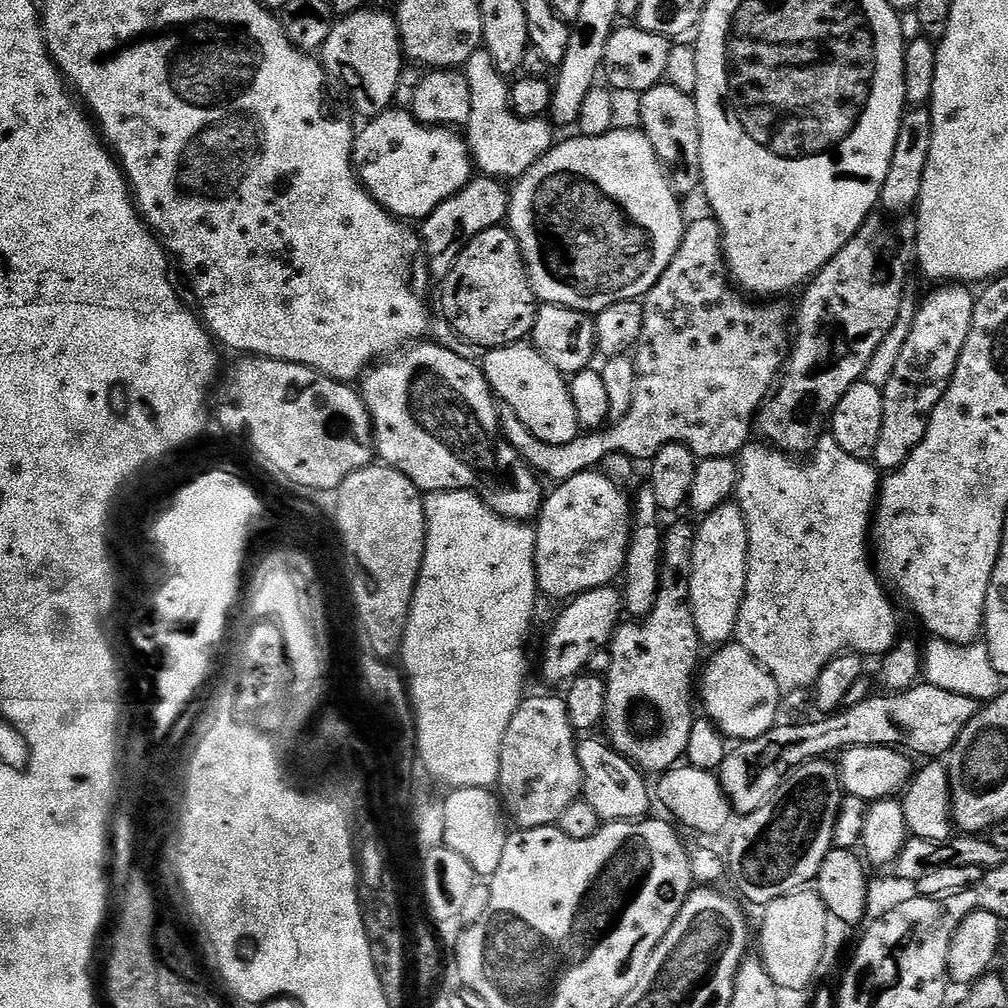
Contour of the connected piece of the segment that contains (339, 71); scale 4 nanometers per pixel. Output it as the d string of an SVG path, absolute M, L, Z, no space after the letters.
M370 6L349 11L335 21L330 38L319 49L318 59L329 77L344 83L352 104L364 118L380 116L393 107L398 90L398 78L406 65L404 48L400 45L400 31L391 11L379 12Z

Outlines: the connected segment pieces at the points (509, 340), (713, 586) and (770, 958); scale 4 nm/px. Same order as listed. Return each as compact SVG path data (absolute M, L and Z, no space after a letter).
M507 227L491 228L479 232L473 240L464 245L460 256L453 262L448 275L443 277L440 288L440 308L443 319L454 326L462 338L477 344L482 349L505 348L507 344L521 343L531 333L536 317L538 301L528 281L528 272L524 269L524 259L515 234Z
M726 502L708 513L699 521L696 529L696 541L692 547L692 569L690 570L690 610L694 614L694 626L700 635L701 645L723 646L736 635L738 610L742 606L742 598L746 590L746 574L748 573L748 531L746 518L740 505Z
M797 890L782 894L776 900L772 900L763 909L764 921L760 924L760 949L758 955L764 961L770 978L774 978L777 988L790 987L798 990L807 989L812 979L817 979L819 962L822 958L823 942L826 935L826 922L828 908L822 902L822 898L814 890Z

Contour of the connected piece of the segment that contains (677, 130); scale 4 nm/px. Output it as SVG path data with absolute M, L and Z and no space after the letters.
M661 82L641 93L640 126L654 146L655 154L669 175L672 189L677 196L686 198L701 185L701 134L698 130L698 112L695 97Z

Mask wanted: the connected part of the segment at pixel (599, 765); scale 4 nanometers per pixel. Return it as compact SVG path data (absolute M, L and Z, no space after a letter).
M584 738L576 745L578 762L582 766L584 787L582 799L595 810L601 821L642 820L649 815L648 807L654 804L654 796L647 784L645 773L631 764L622 754L614 751L603 739Z

